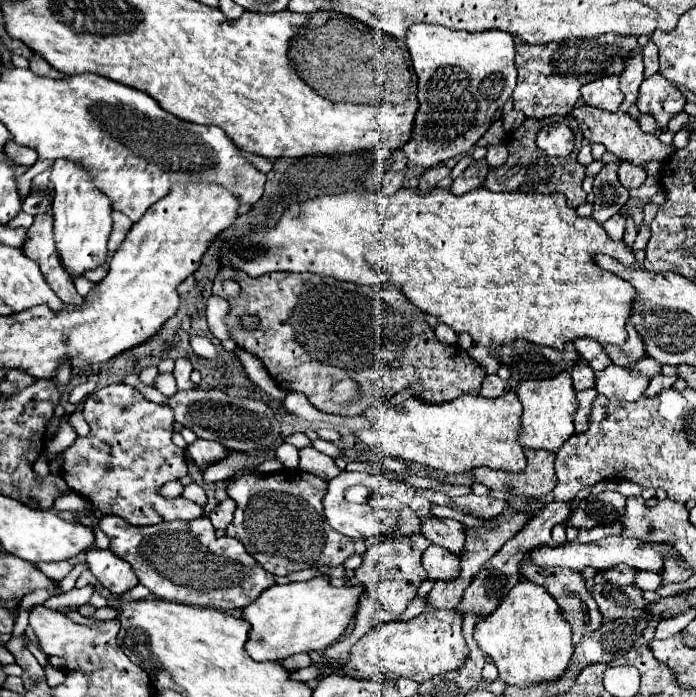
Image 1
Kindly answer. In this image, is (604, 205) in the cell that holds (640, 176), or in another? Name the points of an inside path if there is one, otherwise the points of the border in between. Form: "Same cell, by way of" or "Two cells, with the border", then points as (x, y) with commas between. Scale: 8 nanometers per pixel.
Two cells, with the border (621, 163), (617, 172), (618, 179), (620, 180), (620, 183), (626, 189), (629, 190)

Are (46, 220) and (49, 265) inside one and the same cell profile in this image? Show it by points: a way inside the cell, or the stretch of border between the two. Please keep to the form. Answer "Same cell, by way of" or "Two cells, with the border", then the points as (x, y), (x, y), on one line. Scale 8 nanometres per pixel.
Same cell, by way of (45, 263)

